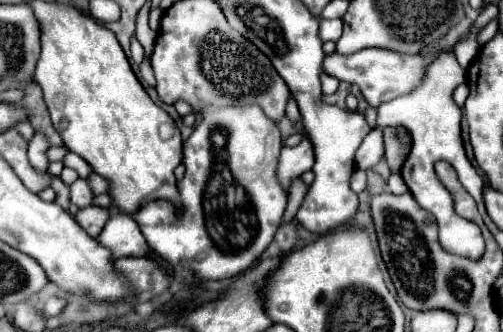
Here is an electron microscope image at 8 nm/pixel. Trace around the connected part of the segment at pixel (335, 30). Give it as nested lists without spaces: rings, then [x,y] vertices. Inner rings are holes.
[[[324,19],[320,21],[320,39],[338,41],[342,35],[342,19]]]

